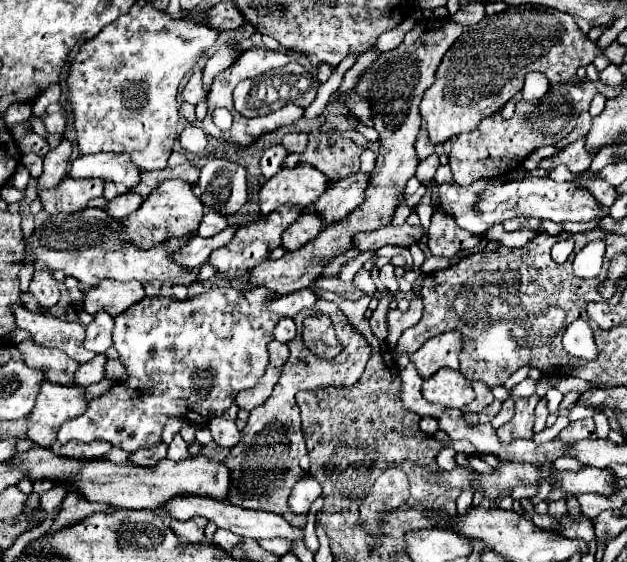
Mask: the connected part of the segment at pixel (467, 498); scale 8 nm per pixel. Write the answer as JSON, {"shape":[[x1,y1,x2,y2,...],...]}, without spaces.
{"shape":[[466,487,462,490,460,496,457,499,457,511,460,515,463,515,471,506,473,500,473,492,470,487]]}

